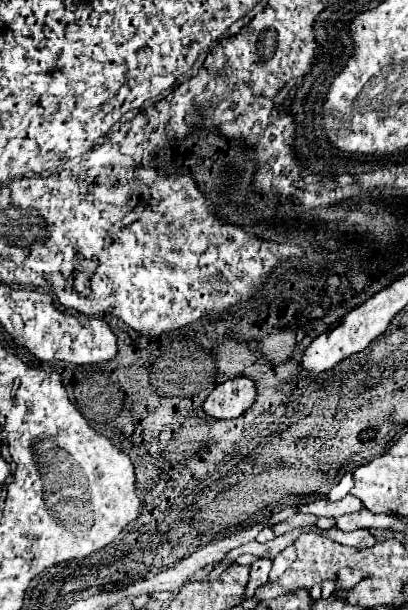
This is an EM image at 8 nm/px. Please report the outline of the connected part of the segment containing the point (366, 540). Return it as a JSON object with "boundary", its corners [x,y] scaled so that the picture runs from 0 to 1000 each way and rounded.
{"boundary":[[[806,866],[806,869],[782,869],[797,879],[806,879],[811,885],[826,885],[846,895],[870,895],[870,898],[900,898],[914,895],[919,879],[904,869],[870,869],[870,872],[841,872],[831,866]]]}

